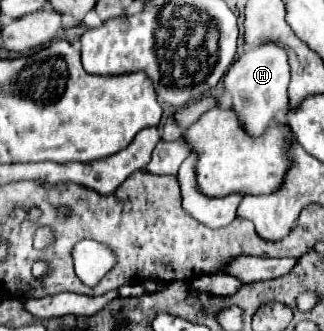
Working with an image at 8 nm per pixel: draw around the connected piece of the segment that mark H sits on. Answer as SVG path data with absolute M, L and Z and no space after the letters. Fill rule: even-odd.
M271 42L255 46L249 52L241 54L241 58L227 70L223 78L223 88L231 96L231 108L237 114L241 128L251 138L259 138L259 134L265 134L265 128L269 128L271 120L279 120L285 116L289 104L287 86L289 86L287 54L281 46Z

